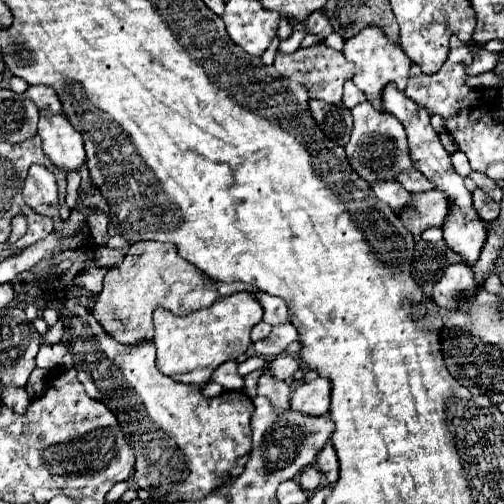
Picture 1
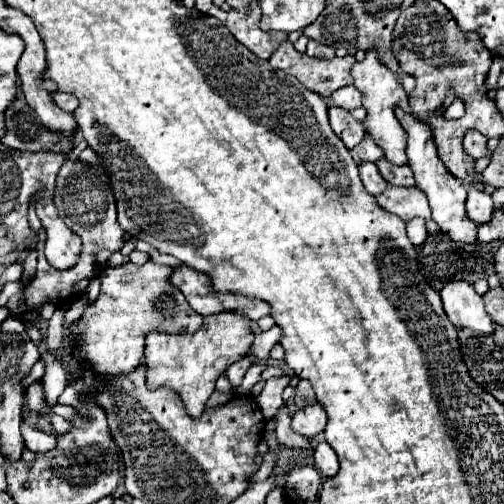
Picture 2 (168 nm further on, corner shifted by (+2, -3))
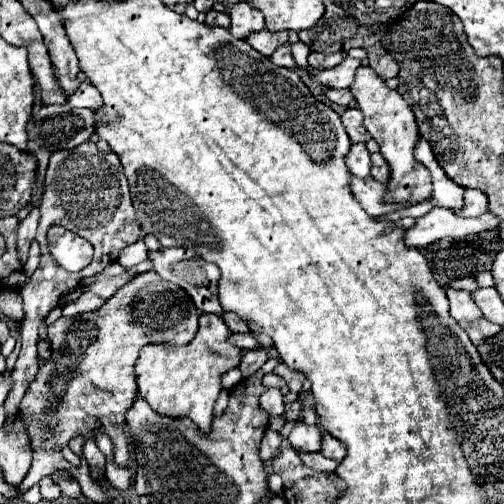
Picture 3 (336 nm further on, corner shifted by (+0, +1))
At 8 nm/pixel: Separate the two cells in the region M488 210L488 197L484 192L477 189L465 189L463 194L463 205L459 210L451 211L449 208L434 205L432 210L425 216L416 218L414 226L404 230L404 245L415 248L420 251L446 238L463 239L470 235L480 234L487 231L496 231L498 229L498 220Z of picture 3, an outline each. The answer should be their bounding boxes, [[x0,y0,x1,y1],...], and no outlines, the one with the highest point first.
[[455,189,488,218],[404,205,498,251]]

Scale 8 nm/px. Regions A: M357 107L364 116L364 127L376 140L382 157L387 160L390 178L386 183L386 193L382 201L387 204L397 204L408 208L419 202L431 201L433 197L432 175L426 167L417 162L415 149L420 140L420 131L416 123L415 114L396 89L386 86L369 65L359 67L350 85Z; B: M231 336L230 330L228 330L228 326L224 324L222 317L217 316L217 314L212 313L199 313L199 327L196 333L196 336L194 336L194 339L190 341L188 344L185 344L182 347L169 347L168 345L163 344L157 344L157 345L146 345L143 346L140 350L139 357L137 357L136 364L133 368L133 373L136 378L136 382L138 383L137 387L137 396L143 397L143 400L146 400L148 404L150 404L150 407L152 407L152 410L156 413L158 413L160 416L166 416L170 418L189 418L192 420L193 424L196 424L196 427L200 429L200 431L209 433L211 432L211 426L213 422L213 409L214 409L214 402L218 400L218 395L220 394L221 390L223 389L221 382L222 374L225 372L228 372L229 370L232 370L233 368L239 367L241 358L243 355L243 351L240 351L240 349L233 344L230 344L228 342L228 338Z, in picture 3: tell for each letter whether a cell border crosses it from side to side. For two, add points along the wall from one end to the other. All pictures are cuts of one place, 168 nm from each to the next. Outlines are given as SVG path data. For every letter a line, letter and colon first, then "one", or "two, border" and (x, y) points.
A: one
B: one

